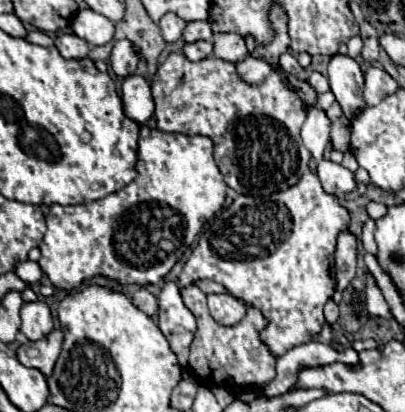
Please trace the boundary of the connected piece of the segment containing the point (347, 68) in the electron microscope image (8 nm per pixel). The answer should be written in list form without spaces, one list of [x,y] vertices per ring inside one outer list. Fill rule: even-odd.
[[[334,54],[328,62],[328,80],[346,118],[354,118],[366,108],[366,102],[362,100],[362,70],[354,58]]]

